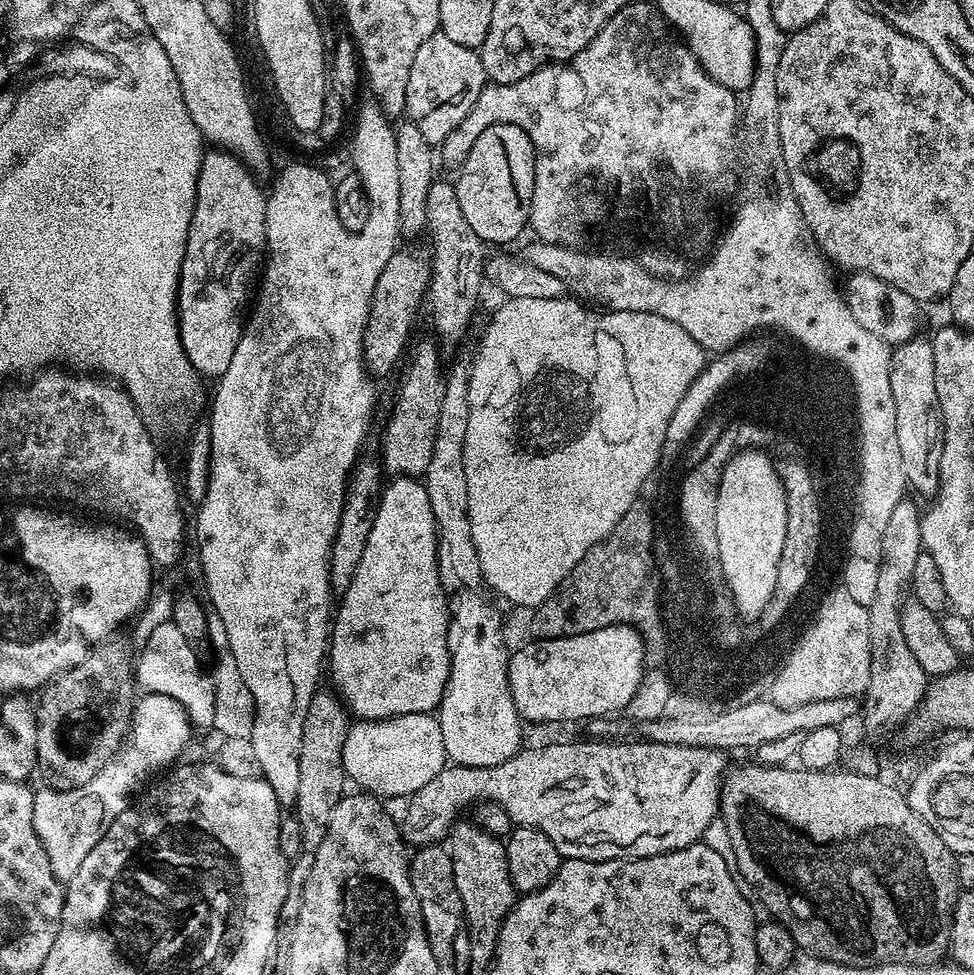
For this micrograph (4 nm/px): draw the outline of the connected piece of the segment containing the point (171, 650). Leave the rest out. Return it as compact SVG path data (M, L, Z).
M163 622L153 627L149 638L139 649L140 660L134 664L134 680L144 687L145 693L165 695L174 698L184 708L193 725L212 726L214 724L214 690L207 671L200 669L201 657L192 649L192 643L184 637L184 631L176 624Z

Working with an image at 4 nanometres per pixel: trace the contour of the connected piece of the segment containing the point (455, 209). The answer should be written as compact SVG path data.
M440 178L433 179L428 199L428 227L432 232L432 277L428 283L427 303L432 303L432 324L440 335L439 343L456 344L468 332L472 315L480 304L480 287L485 287L486 245L474 234L456 201L456 190Z

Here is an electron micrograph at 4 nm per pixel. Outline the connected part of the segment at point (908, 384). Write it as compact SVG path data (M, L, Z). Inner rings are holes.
M928 338L907 340L905 344L895 345L891 353L890 390L893 391L899 453L907 487L916 491L917 497L932 498L940 489L940 455L944 445L944 420L940 417L932 342Z

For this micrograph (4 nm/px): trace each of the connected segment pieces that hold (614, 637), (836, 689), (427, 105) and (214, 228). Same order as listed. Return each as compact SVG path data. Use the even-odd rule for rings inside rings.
M615 624L614 626L606 626L602 630L594 630L586 634L578 634L577 636L563 636L562 638L554 638L553 640L533 639L533 644L524 644L517 652L513 651L508 658L508 690L512 695L512 702L516 707L516 713L519 714L521 721L532 724L560 724L563 720L581 720L587 722L597 718L608 718L616 712L625 709L630 702L630 698L634 698L634 694L638 690L640 680L644 677L646 671L646 663L644 664L644 644L641 633L630 624Z
M836 586L833 592L828 592L824 596L824 601L817 606L816 611L811 613L811 618L815 621L815 627L811 628L808 635L804 636L803 643L797 648L796 655L789 660L788 668L783 670L779 679L775 681L775 685L770 689L770 698L778 706L789 708L790 706L802 706L802 702L819 702L822 698L838 698L839 696L856 696L860 691L867 689L868 679L870 678L870 622L868 621L868 609L862 606L862 602L854 602L854 598L850 598L850 594L846 594L843 586Z
M438 30L433 36L426 38L426 42L422 42L414 58L414 66L410 66L410 79L406 82L406 102L404 103L407 119L414 126L418 126L418 130L422 130L426 142L430 142L433 146L443 145L444 139L462 123L466 114L470 114L474 102L478 102L478 94L482 94L485 83L486 77L479 51L458 46L458 42L446 38L446 34Z
M205 151L198 174L196 205L188 231L186 254L180 271L180 291L176 294L180 341L190 366L204 378L218 378L226 374L226 366L230 366L230 358L234 358L234 350L244 333L246 312L243 312L243 308L247 309L253 299L254 285L266 260L268 202L266 192L260 189L259 182L251 175L255 176L236 156L227 151Z

